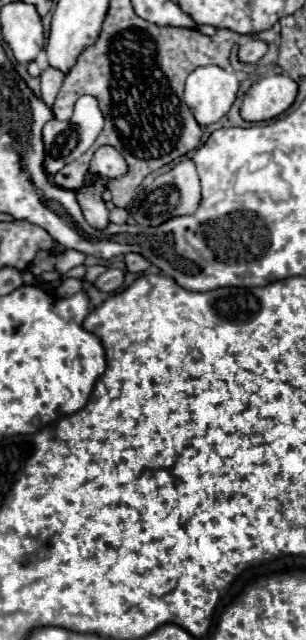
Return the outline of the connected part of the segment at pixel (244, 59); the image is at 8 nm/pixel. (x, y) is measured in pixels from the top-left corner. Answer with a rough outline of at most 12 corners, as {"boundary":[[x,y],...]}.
{"boundary":[[250,39],[240,45],[238,61],[256,65],[264,53],[266,43]]}

